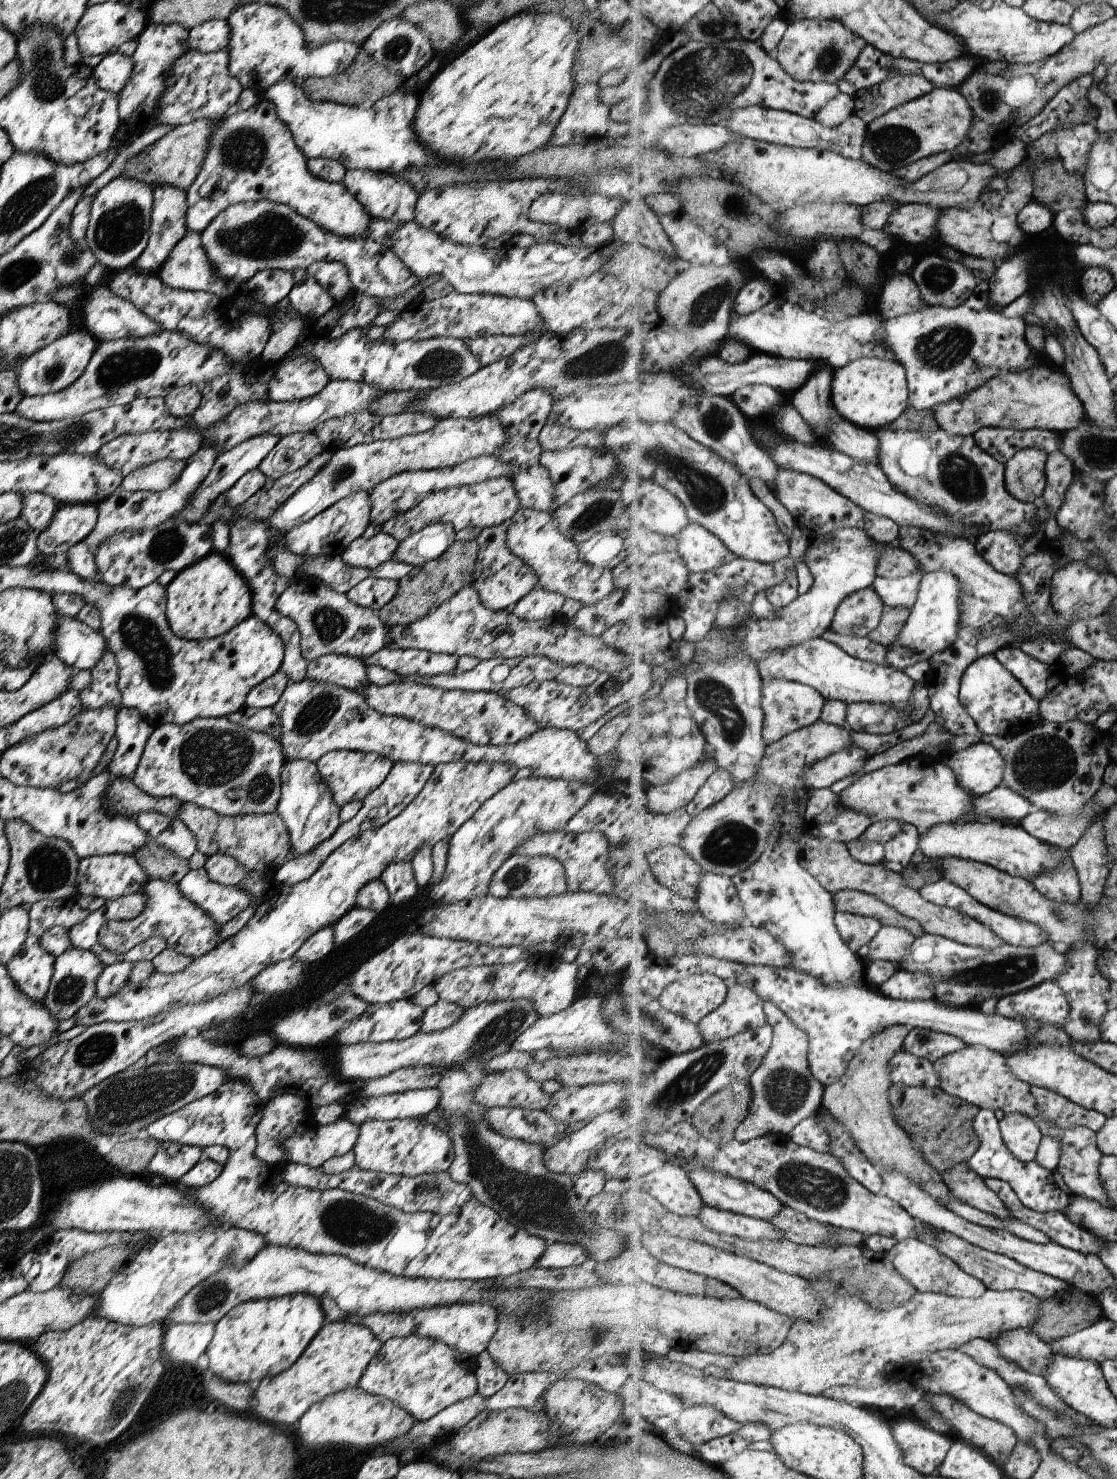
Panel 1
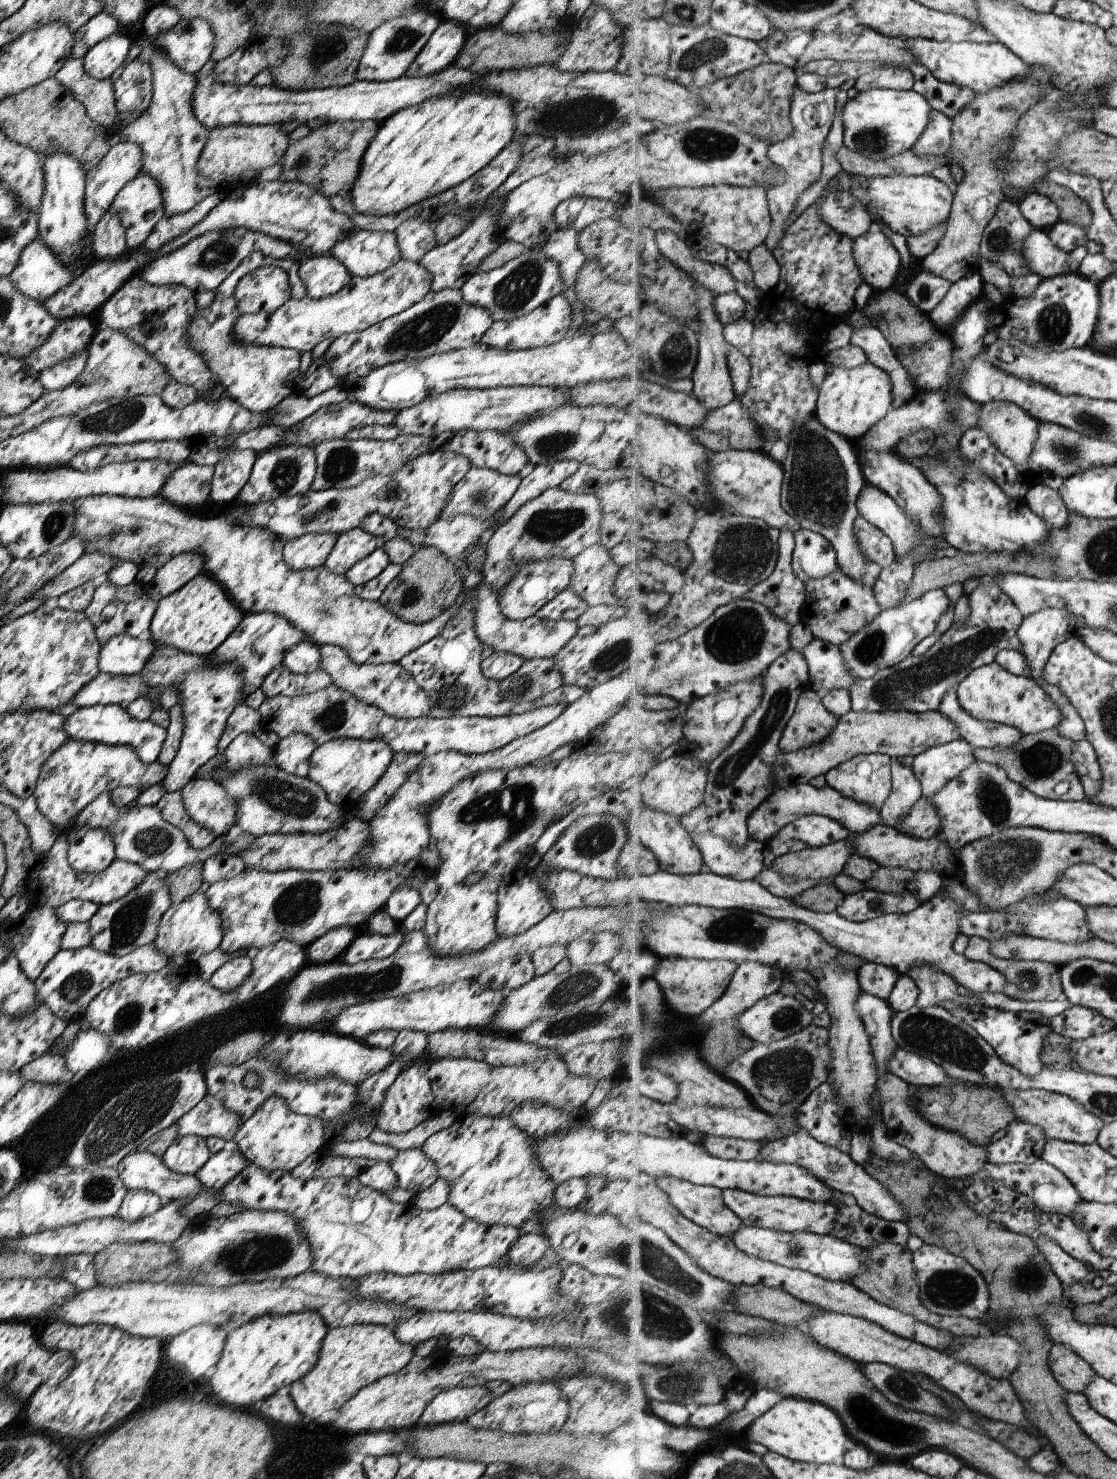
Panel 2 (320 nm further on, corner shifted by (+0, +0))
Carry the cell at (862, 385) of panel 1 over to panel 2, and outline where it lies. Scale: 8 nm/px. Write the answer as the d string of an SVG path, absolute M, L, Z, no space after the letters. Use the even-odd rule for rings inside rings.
M828 361L827 366L828 375L820 388L815 415L828 429L858 443L871 427L885 419L894 408L894 386L890 374L869 362L855 368L845 368Z

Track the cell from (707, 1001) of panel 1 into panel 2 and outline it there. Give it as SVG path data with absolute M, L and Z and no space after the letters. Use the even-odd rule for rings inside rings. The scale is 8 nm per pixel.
M665 957L658 964L654 979L661 985L669 1007L692 1021L727 992L738 966L732 960Z

